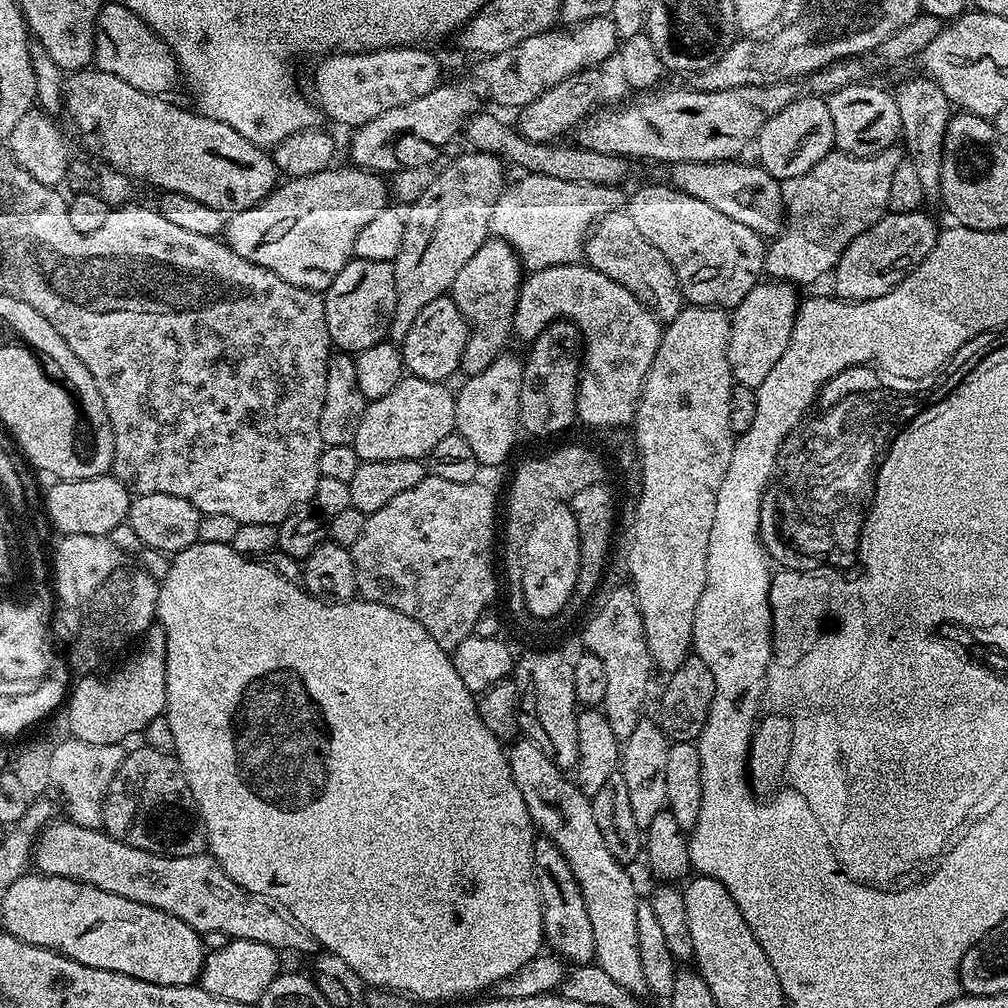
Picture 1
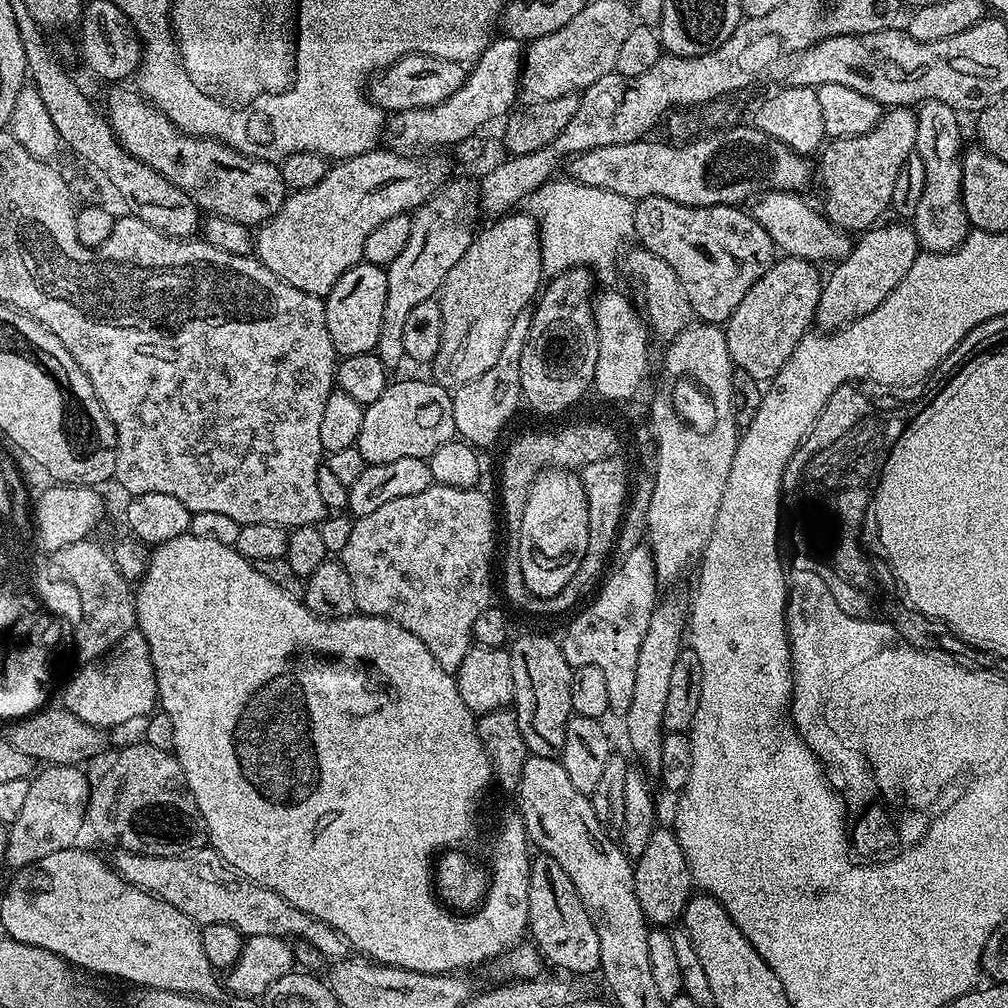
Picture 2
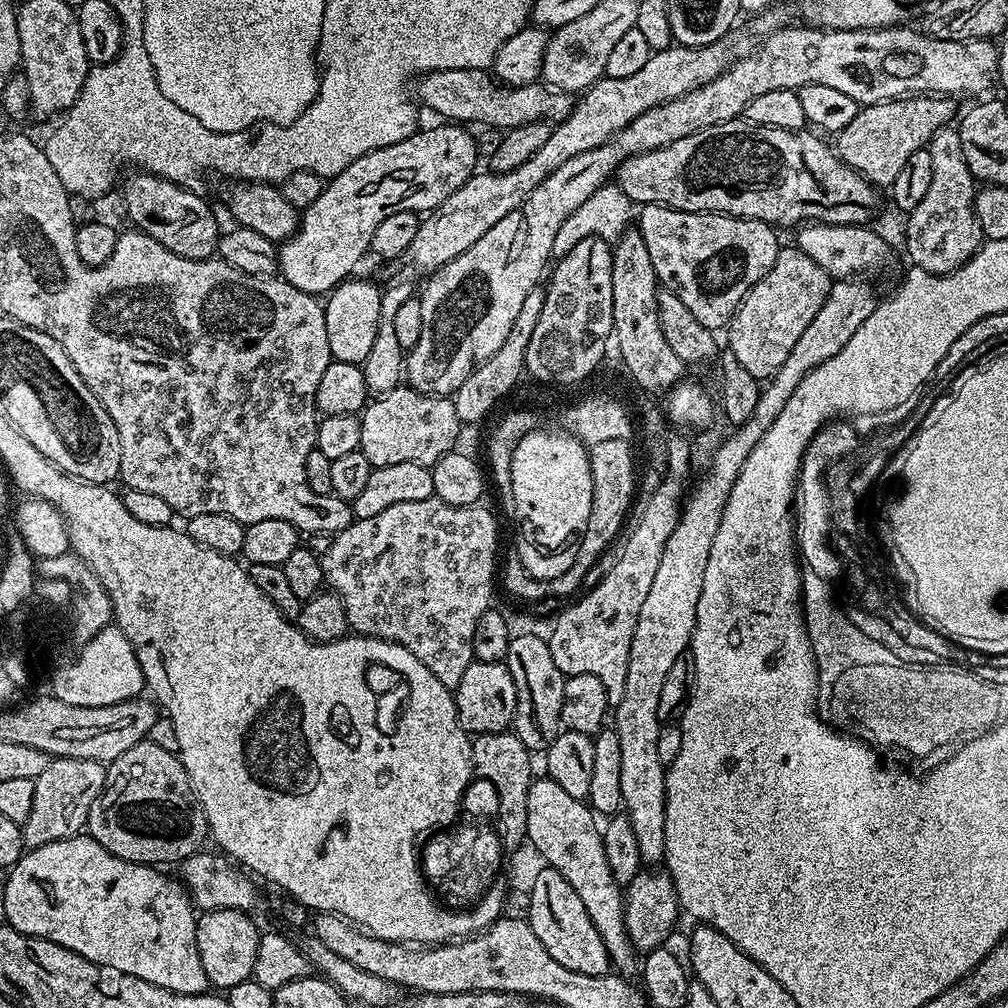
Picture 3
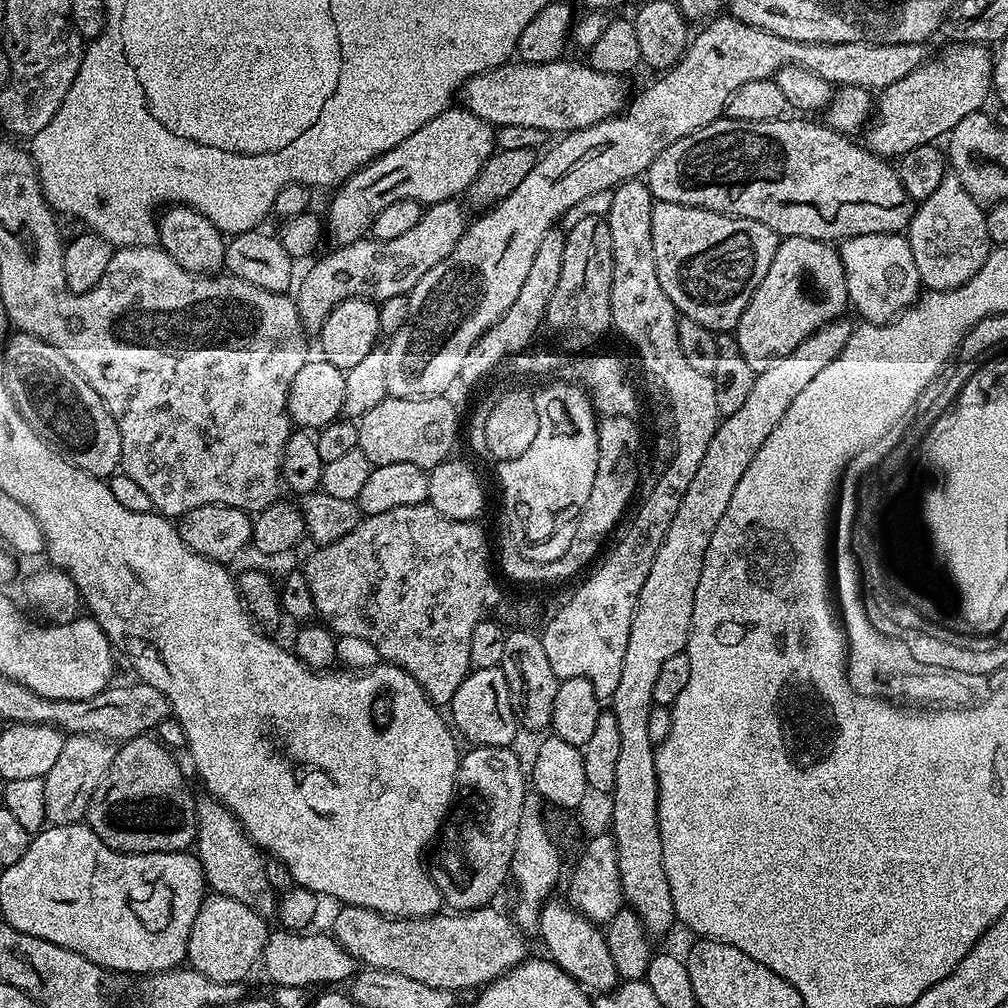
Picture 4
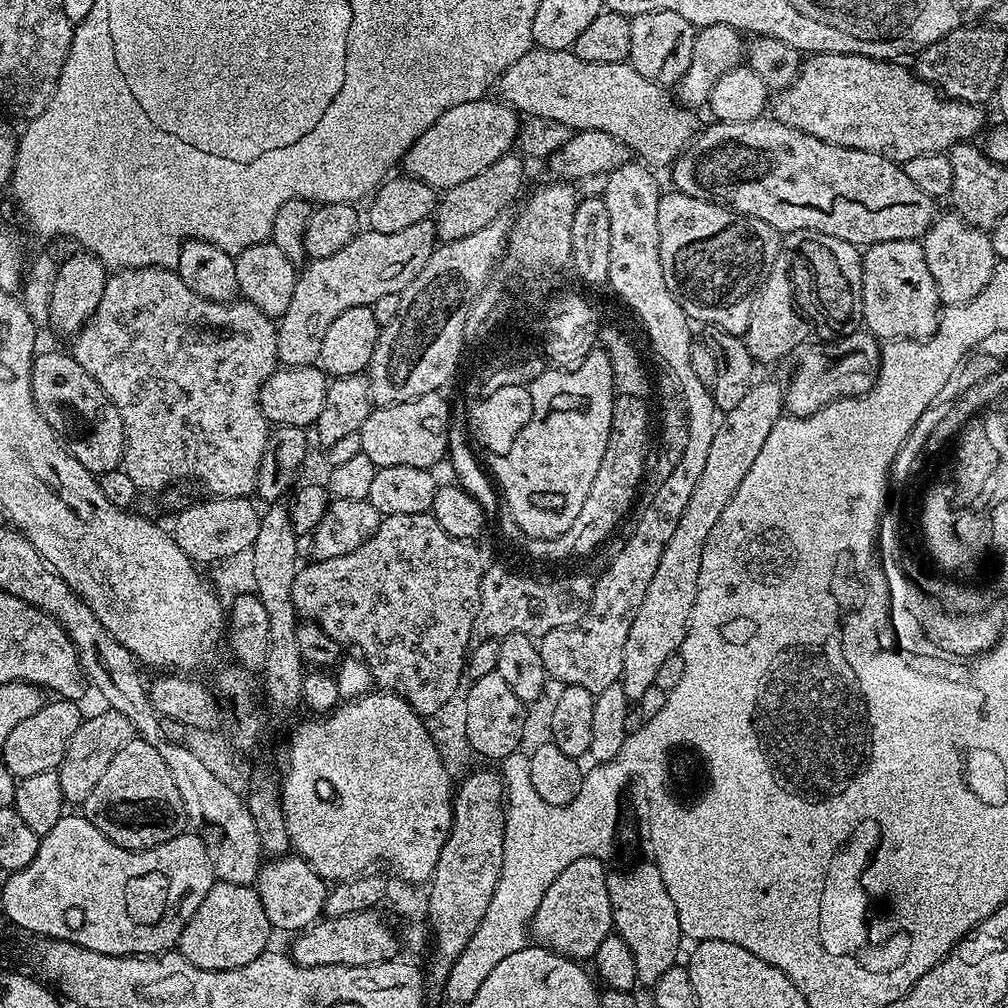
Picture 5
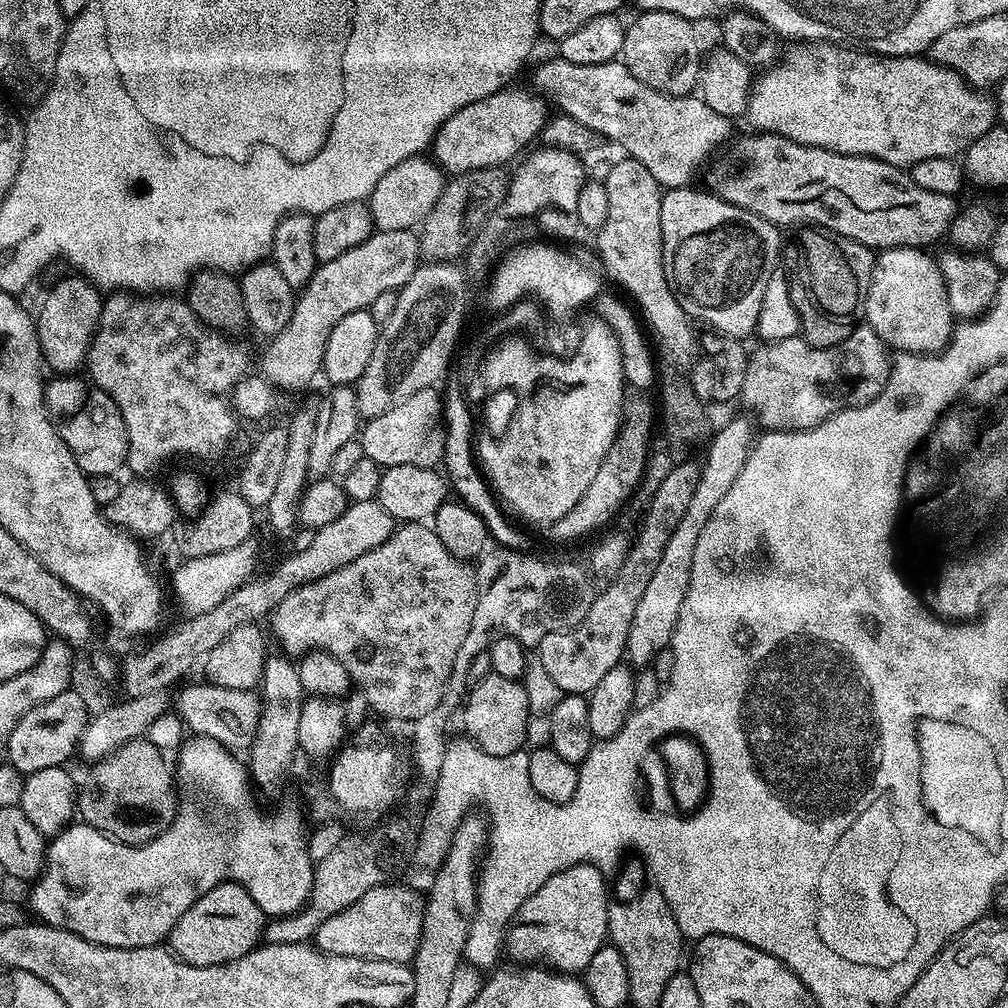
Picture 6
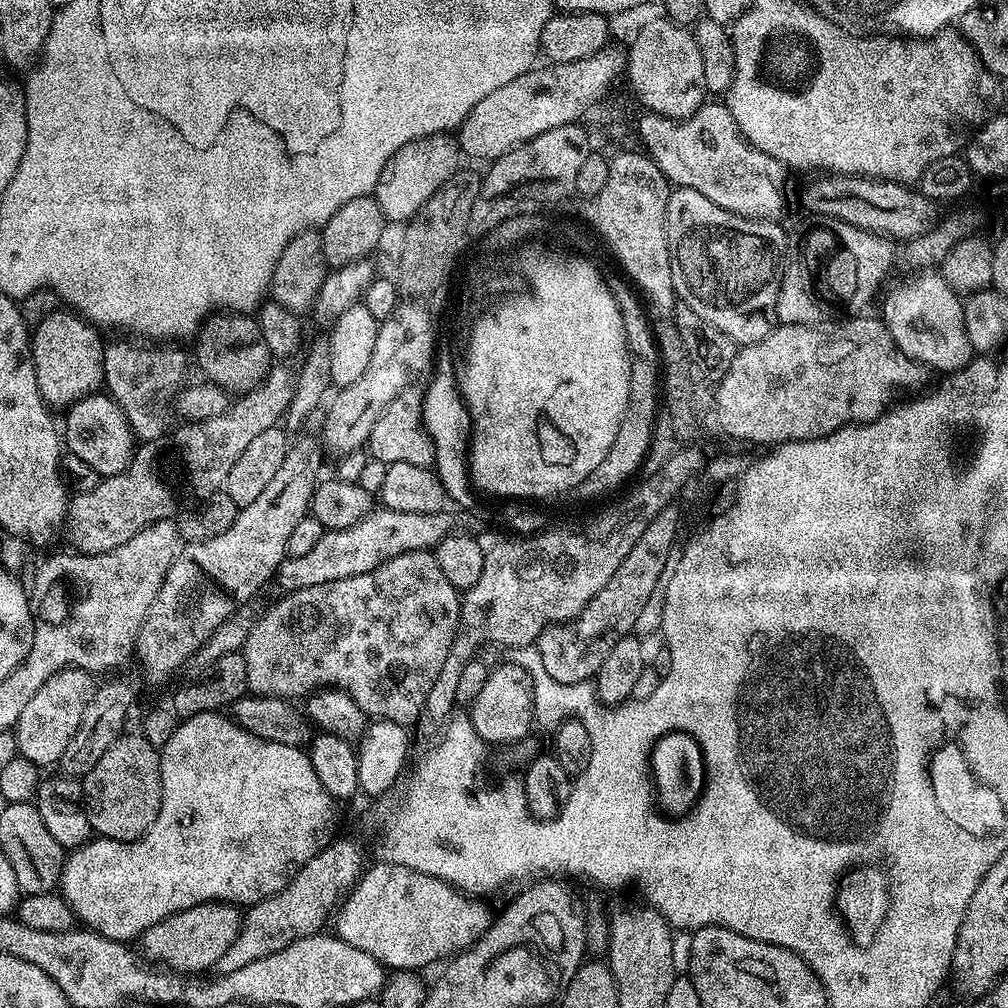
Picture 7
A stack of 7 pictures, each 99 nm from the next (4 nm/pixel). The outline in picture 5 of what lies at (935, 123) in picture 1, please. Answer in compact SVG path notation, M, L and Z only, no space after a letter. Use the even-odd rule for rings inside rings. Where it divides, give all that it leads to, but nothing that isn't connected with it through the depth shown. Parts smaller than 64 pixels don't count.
M948 210L945 216L944 213L937 215L932 221L922 243L926 266L930 266L930 274L934 274L941 305L962 306L986 290L986 282L990 282L998 257L994 254L991 235L985 229L970 226L955 211Z

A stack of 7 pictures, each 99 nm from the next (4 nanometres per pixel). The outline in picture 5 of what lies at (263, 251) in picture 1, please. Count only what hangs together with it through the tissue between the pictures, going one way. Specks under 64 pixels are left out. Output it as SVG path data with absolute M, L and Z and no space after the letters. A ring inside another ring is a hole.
M485 98L474 102L462 102L462 106L454 106L438 118L430 126L430 130L423 132L410 146L402 161L403 167L423 184L429 184L437 190L447 190L458 186L458 182L466 182L466 178L474 178L474 174L482 174L486 166L494 166L498 158L509 155L513 151L520 135L518 114L513 108L496 98Z

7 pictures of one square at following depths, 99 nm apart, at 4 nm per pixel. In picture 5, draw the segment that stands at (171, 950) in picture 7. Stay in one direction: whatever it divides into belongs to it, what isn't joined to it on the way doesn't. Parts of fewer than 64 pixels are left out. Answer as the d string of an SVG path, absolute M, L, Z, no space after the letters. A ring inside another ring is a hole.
M230 882L213 883L202 898L202 906L194 910L190 922L180 935L178 951L194 966L202 970L234 970L254 962L269 947L268 939L274 935L270 918L262 910L262 902L255 887Z

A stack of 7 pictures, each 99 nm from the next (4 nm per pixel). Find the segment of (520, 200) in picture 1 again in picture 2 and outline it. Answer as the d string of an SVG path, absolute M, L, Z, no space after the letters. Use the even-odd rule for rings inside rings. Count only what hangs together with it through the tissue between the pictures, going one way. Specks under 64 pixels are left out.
M571 178L560 179L549 180L530 197L530 212L540 229L544 276L551 278L571 268L589 267L599 283L601 280L604 286L615 285L612 283L616 280L616 272L618 276L622 249L636 234L634 201L610 190L577 184Z

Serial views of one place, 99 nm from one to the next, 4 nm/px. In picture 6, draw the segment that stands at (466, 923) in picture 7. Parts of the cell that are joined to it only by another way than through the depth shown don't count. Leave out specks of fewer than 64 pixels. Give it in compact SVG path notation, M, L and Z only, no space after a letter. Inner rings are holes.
M404 882L379 884L366 890L358 902L350 902L346 910L334 914L334 918L326 918L318 926L314 944L325 954L408 964L416 957L423 921L424 900L415 887Z

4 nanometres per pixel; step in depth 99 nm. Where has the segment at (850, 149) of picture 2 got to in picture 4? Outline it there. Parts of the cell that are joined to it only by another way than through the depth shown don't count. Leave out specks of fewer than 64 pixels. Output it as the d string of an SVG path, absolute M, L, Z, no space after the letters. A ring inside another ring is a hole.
M952 42L947 46L949 48L941 56L925 59L913 72L906 74L906 78L898 78L898 82L879 93L874 104L874 119L862 136L869 152L875 156L899 158L914 150L914 146L947 137L966 114L974 114L985 107L988 96L990 100L994 92L993 53L982 44Z

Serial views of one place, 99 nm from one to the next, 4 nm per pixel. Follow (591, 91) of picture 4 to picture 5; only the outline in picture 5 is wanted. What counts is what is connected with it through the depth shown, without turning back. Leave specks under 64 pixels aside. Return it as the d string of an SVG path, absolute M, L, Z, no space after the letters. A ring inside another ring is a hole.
M533 46L510 70L500 75L499 99L525 117L541 116L550 122L562 122L562 126L582 132L604 132L620 141L629 153L637 152L639 159L653 169L667 169L692 142L698 131L696 116L691 107L681 106L671 95L664 96L661 85L650 82L638 74L631 64L599 64L577 58L572 50L546 50Z

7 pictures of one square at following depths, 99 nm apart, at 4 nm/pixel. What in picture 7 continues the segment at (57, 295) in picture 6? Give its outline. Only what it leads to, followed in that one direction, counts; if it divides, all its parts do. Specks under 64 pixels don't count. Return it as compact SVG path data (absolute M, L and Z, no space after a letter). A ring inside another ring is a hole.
M72 310L64 312L52 312L40 320L40 325L35 325L31 333L32 361L34 362L34 374L38 378L38 390L42 394L44 403L53 409L67 409L75 400L84 396L91 396L101 391L104 383L104 350L105 341L100 341L97 325L84 319L83 315Z

